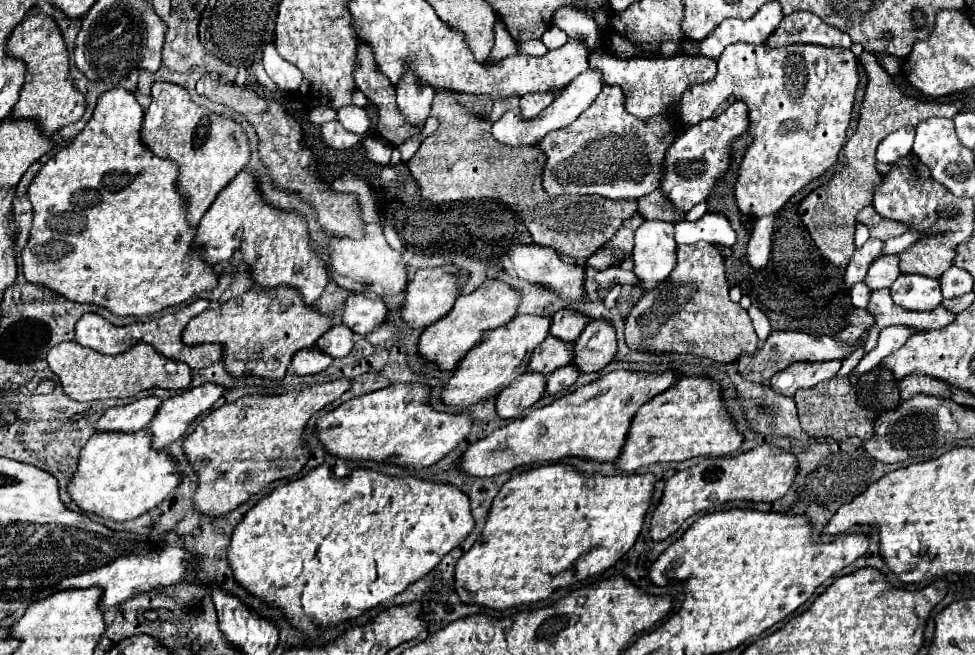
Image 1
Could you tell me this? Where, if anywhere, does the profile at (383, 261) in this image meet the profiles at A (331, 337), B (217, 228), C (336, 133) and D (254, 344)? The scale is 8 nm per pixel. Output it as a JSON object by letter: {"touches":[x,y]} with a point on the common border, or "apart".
{"A":"apart","B":{"touches":[326,268]},"C":"apart","D":"apart"}

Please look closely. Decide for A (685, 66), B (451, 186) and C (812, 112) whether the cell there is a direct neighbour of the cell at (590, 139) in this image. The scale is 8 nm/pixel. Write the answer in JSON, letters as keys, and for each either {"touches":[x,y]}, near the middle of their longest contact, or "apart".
{"A":{"touches":[632,113]},"B":{"touches":[572,194]},"C":{"touches":[680,118]}}

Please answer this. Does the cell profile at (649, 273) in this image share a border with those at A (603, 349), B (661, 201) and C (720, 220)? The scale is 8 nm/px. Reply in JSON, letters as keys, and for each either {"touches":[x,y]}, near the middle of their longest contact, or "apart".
{"A":"apart","B":{"touches":[660,219]},"C":{"touches":[674,235]}}

